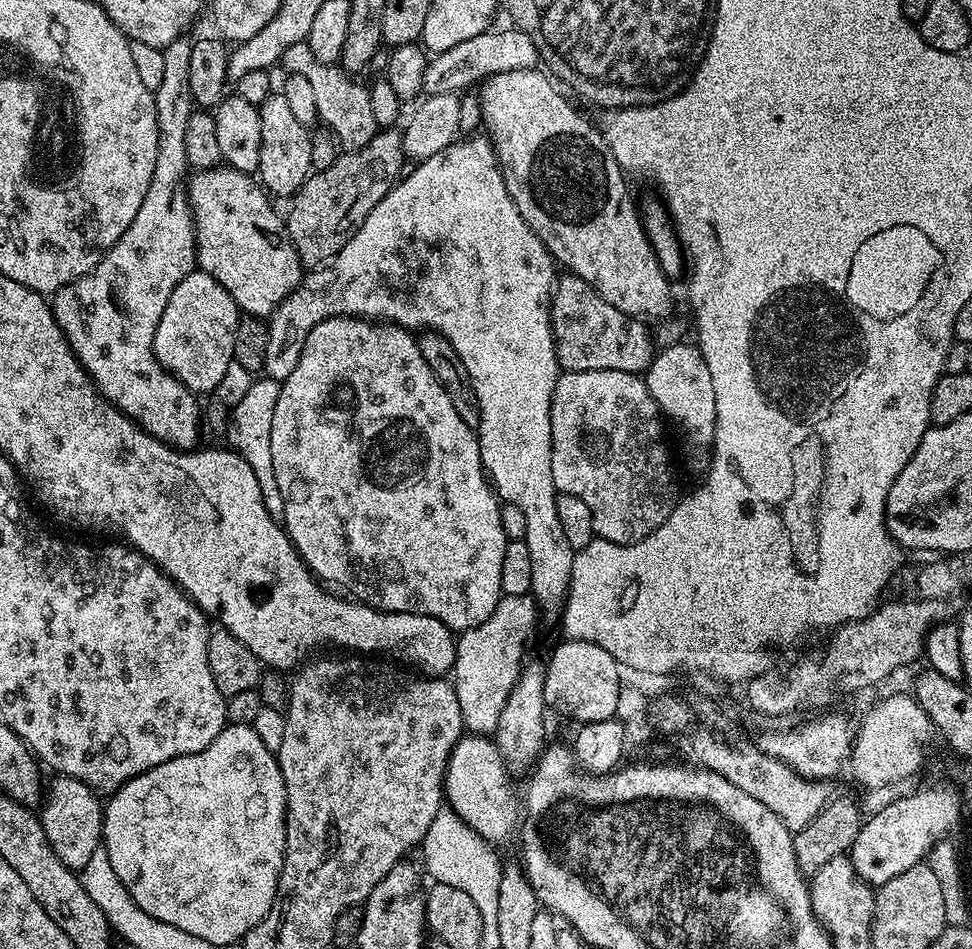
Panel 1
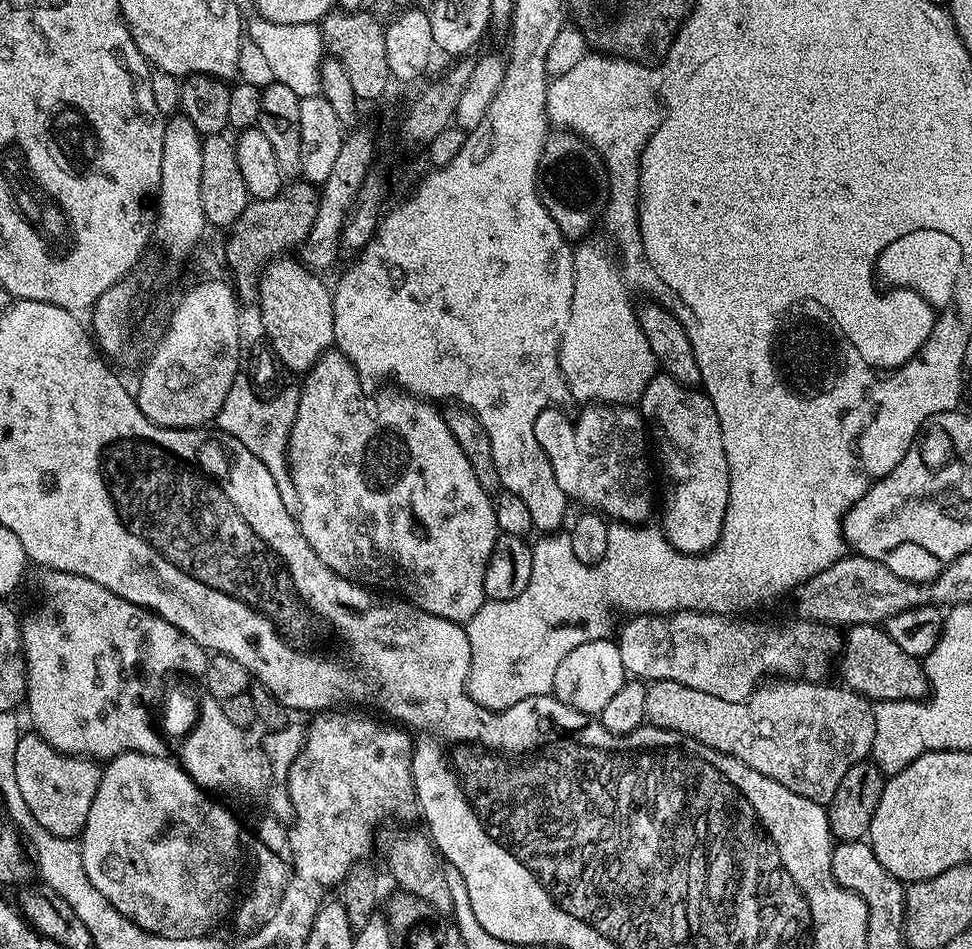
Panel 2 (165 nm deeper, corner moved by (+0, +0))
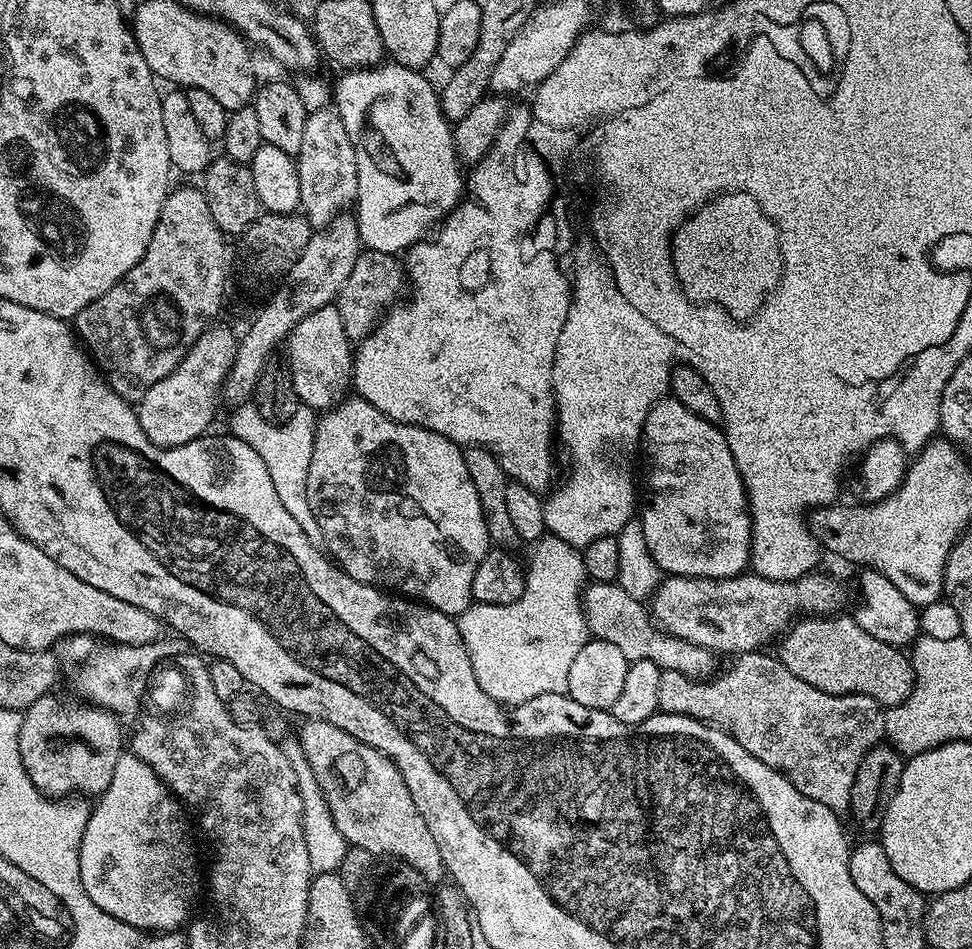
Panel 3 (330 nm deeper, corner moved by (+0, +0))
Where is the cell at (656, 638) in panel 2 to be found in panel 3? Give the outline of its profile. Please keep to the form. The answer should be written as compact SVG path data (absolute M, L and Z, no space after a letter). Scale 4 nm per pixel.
M618 582L610 584L589 583L582 592L582 607L588 623L588 631L597 640L610 642L618 646L627 660L645 660L654 662L666 672L684 673L693 678L704 678L709 675L708 659L710 653L702 646L694 646L682 638L674 638L668 632L661 631L654 625L652 618L639 599L630 594Z

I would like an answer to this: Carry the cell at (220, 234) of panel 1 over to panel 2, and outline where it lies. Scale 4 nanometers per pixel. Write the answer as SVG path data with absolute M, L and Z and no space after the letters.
M277 258L269 260L259 273L260 320L268 335L276 359L285 369L306 374L318 362L318 358L333 347L334 314L332 313L333 289L319 280L313 269L299 259Z

